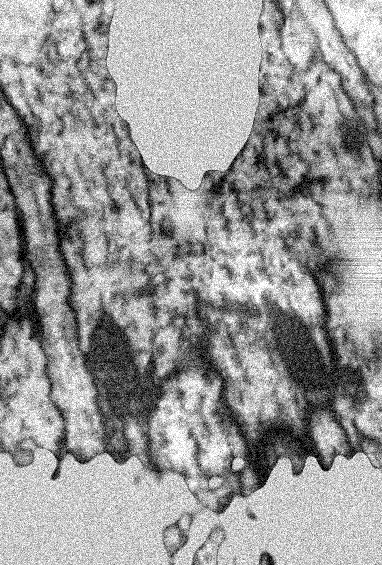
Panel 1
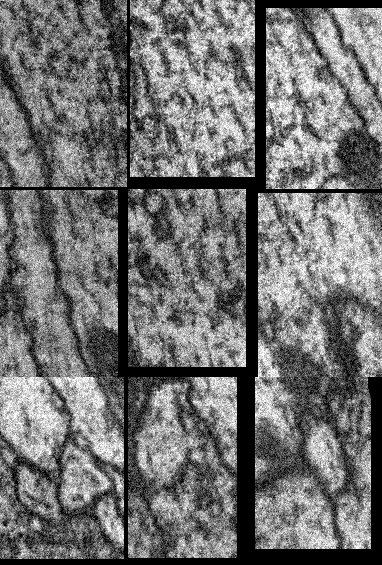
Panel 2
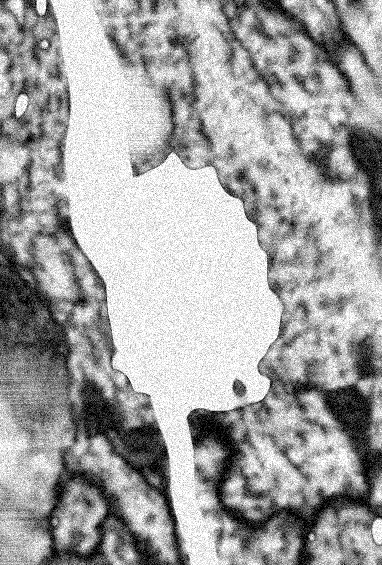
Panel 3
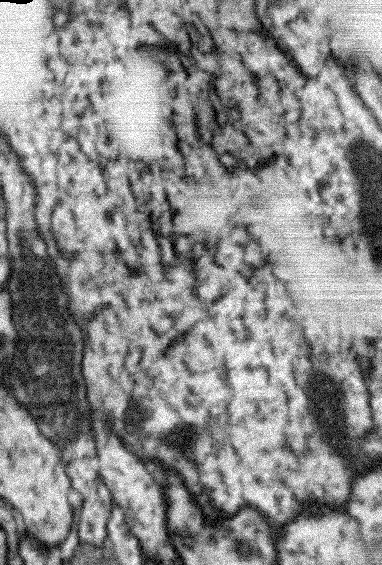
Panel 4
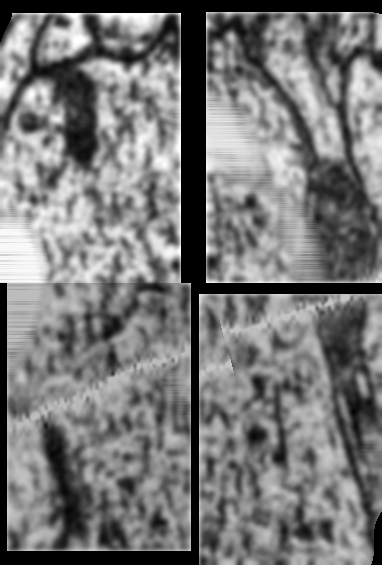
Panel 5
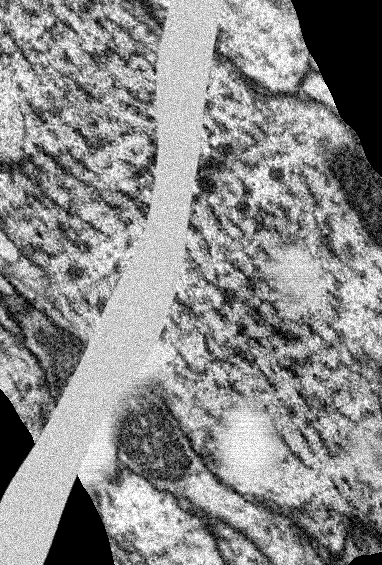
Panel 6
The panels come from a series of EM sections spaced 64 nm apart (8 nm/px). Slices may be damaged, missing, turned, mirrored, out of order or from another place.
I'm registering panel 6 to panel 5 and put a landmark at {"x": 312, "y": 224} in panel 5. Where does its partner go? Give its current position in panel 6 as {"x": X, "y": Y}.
{"x": 170, "y": 420}

